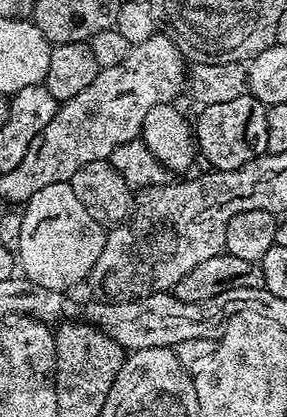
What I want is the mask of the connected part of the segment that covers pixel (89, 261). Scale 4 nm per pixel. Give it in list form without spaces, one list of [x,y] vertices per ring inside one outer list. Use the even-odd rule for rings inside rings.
[[[56,183],[39,189],[25,204],[21,213],[22,232],[17,246],[17,259],[25,276],[34,286],[67,291],[74,281],[84,282],[99,259],[105,244],[104,226],[91,219],[73,187]]]

